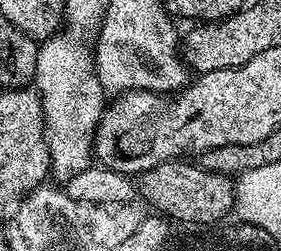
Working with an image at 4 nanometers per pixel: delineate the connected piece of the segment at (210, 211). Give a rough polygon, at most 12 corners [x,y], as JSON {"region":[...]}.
{"region":[[192,161],[147,168],[146,207],[177,224],[225,219],[234,179]]}

